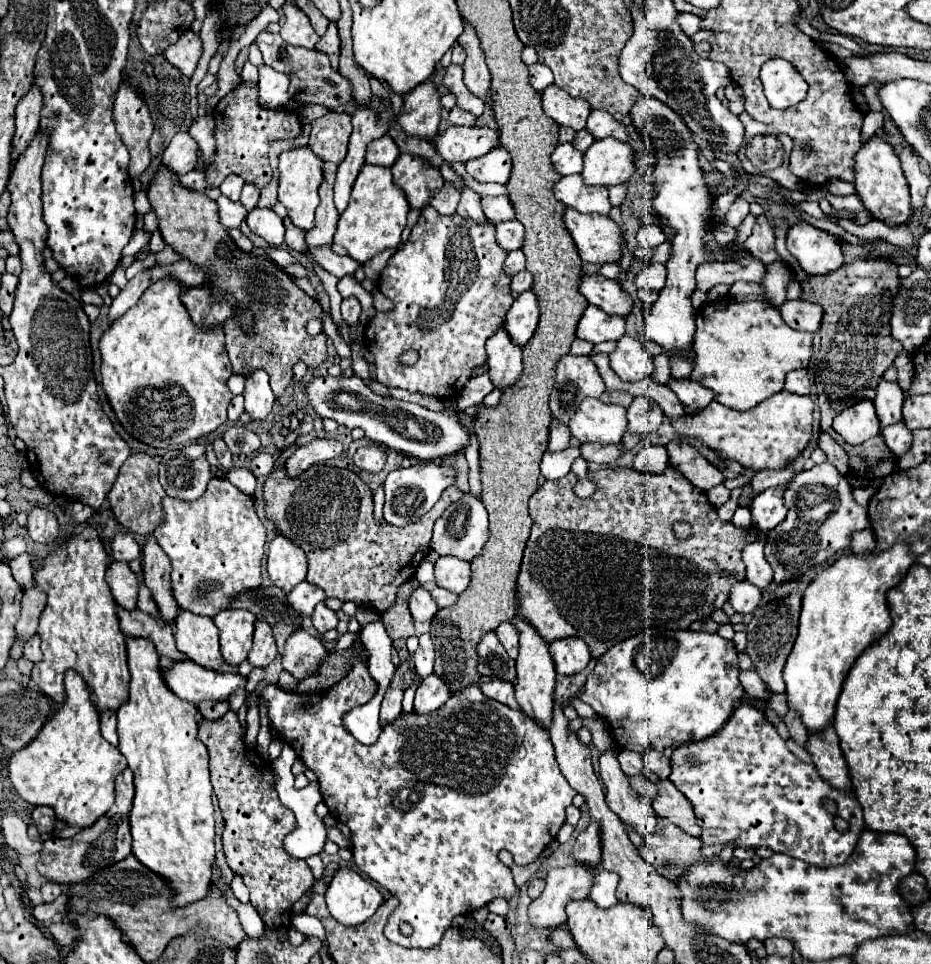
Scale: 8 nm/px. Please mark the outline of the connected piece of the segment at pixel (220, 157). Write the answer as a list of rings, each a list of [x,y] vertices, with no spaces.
[[[242,82],[234,90],[230,90],[218,102],[216,112],[214,112],[214,120],[216,120],[216,130],[214,130],[216,156],[214,156],[212,166],[206,170],[206,182],[210,186],[220,186],[220,182],[226,176],[238,174],[244,182],[264,188],[272,178],[272,170],[268,164],[270,144],[274,140],[294,140],[302,130],[302,124],[300,124],[294,110],[290,110],[290,108],[276,108],[276,110],[262,108],[258,104],[256,84],[252,84],[252,82]]]

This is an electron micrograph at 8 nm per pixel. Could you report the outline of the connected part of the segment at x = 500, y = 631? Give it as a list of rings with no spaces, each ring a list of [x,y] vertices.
[[[502,622],[496,628],[496,636],[502,642],[502,646],[506,648],[510,658],[518,656],[518,630],[512,626],[512,622]]]

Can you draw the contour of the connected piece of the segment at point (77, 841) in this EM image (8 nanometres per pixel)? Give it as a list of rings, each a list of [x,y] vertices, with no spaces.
[[[104,814],[94,826],[80,830],[74,838],[50,838],[44,842],[42,858],[38,862],[38,872],[56,884],[78,884],[84,878],[92,876],[96,870],[108,868],[114,862],[124,860],[130,854],[130,824],[128,818],[112,818]]]

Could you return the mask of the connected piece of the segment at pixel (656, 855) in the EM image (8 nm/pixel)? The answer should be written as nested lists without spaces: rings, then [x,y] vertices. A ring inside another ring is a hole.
[[[658,818],[656,832],[644,840],[640,854],[658,874],[676,882],[692,864],[706,862],[700,850],[702,842],[698,838],[684,834],[666,818]]]

